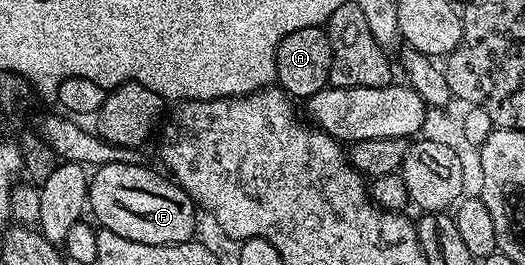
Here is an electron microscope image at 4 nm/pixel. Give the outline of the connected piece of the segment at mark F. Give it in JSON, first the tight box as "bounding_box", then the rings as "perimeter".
{"bounding_box":[87,162,197,245],"perimeter":[[[122,162],[99,166],[91,174],[88,187],[87,204],[90,206],[90,213],[92,211],[93,215],[100,220],[99,224],[103,228],[114,231],[114,235],[122,235],[138,243],[177,245],[183,241],[193,240],[195,233],[192,232],[196,229],[197,206],[175,181],[169,179],[163,172],[160,173],[155,173],[148,165],[130,166]]]}

